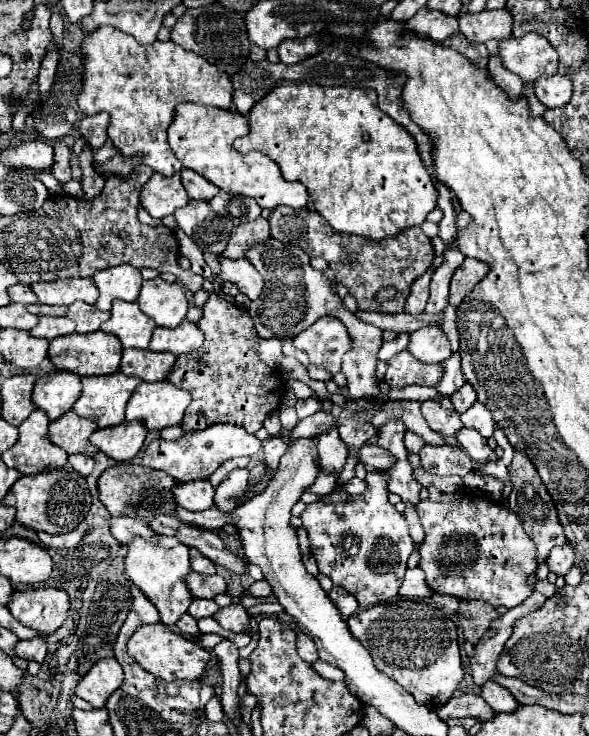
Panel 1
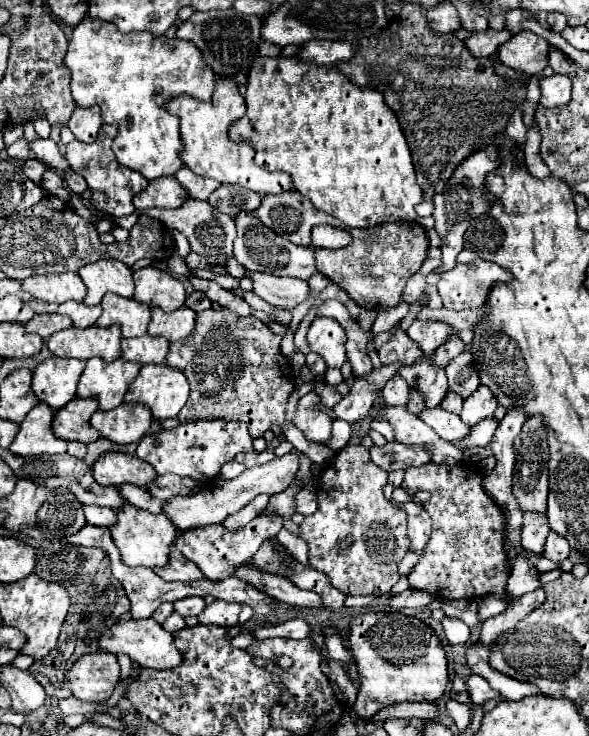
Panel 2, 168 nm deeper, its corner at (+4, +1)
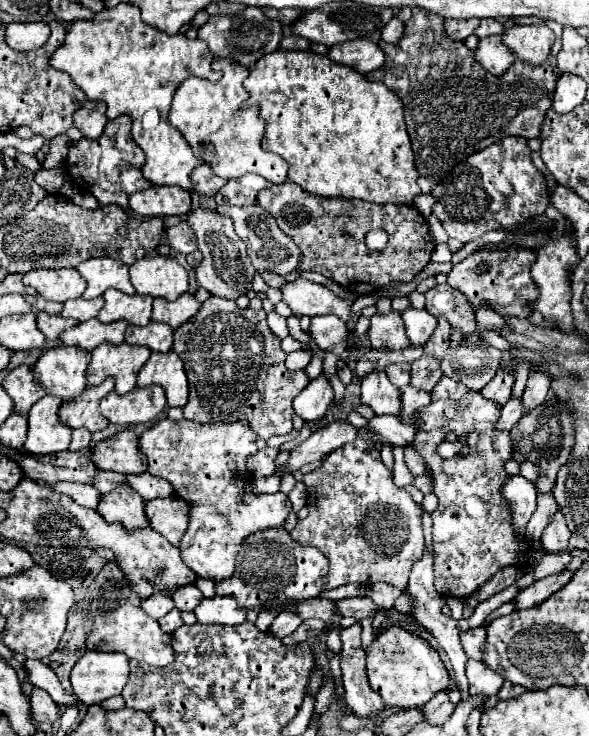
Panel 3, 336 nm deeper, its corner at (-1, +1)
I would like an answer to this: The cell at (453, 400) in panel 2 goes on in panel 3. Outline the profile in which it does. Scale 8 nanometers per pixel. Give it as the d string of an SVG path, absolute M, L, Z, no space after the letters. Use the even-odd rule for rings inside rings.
M442 376L442 380L434 386L432 390L432 402L424 412L420 412L420 424L418 424L418 436L414 440L414 448L424 456L424 460L430 466L430 478L432 478L432 492L438 496L438 508L432 512L432 542L434 542L434 552L436 552L436 562L434 562L434 588L442 596L454 596L454 598L468 598L478 588L488 582L500 568L516 564L522 566L524 560L530 554L530 546L520 540L516 540L514 528L512 528L512 518L508 516L508 504L504 504L504 498L500 496L500 484L508 478L504 472L504 462L512 458L512 444L510 444L510 434L508 432L492 432L492 424L496 424L496 416L500 416L500 408L492 404L492 400L486 400L478 392L468 392L464 384L454 382L448 376ZM452 430L454 434L468 432L468 446L470 454L466 456L456 456L442 460L436 456L436 444L444 440L444 432Z

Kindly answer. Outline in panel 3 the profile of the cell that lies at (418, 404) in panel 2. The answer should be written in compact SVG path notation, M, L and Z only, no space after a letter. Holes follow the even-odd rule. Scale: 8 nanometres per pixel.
M424 354L416 362L412 362L412 382L410 384L416 386L416 388L422 388L422 390L430 392L442 376L444 374L440 370L440 362L432 356Z

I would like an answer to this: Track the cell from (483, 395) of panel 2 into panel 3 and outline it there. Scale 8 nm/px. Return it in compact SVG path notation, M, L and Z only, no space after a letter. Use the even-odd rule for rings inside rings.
M498 370L496 376L480 390L480 394L486 396L488 400L494 400L498 406L504 406L510 400L512 384L514 384L514 378L508 372Z

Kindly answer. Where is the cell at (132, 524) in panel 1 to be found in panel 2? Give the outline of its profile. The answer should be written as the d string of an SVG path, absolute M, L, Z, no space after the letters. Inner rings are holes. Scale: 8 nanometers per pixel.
M87 504L87 506L83 506L83 512L85 512L87 522L91 522L95 526L109 526L115 522L115 512L111 508Z

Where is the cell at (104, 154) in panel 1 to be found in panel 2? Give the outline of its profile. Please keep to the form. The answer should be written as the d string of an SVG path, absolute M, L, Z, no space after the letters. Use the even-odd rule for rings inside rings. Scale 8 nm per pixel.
M103 124L103 128L99 130L99 136L93 144L85 144L85 142L79 142L79 140L73 140L69 146L67 146L67 162L71 166L73 172L81 174L87 184L89 184L89 190L91 190L91 206L101 212L101 214L109 214L109 216L129 216L133 214L135 206L133 206L133 196L137 192L141 192L143 188L147 188L147 178L141 176L139 172L119 164L111 152L111 142L115 140L117 136L117 128L115 124Z

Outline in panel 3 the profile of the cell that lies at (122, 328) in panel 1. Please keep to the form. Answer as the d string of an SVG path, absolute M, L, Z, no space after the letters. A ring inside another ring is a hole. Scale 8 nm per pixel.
M106 290L104 292L104 308L98 314L98 320L102 324L110 324L116 320L126 320L134 326L146 326L150 322L152 312L152 300L150 296L128 296L120 290Z

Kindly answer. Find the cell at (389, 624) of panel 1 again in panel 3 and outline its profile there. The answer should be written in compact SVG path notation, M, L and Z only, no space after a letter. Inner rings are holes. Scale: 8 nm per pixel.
M390 624L376 632L374 642L366 650L366 672L372 690L382 696L384 706L422 708L436 692L446 690L450 684L450 676L440 654L424 638L400 624Z

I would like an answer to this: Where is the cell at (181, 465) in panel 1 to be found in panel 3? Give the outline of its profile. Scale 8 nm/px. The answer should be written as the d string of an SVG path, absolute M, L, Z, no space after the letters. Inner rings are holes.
M160 420L150 430L146 430L140 436L140 450L148 458L148 472L154 476L160 476L168 480L174 486L174 494L184 498L192 504L190 508L190 524L188 530L180 542L182 560L200 576L208 580L226 580L234 574L236 556L244 544L244 540L254 534L268 528L282 528L286 524L290 508L286 506L288 494L276 492L276 494L252 494L250 482L252 476L246 470L246 456L254 454L256 448L256 432L250 428L246 420L236 422L208 422L208 424L196 424L190 420Z

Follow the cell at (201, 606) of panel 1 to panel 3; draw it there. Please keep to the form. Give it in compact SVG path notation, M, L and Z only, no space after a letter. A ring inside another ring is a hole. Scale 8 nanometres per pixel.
M190 584L190 586L178 588L172 594L172 600L174 600L174 604L176 604L176 608L180 612L194 612L196 604L200 604L204 600L204 596L202 596L202 592L194 584Z

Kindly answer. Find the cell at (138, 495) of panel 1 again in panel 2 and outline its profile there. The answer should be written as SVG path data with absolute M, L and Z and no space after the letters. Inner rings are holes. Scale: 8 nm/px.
M125 452L101 454L93 464L93 474L95 474L95 480L105 486L117 486L117 484L129 482L141 488L145 488L157 476L151 464Z

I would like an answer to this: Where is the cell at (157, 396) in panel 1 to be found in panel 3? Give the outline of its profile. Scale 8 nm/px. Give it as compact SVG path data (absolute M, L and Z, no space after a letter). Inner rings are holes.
M152 352L148 362L142 366L138 374L138 388L160 386L166 392L170 408L182 408L188 402L188 380L184 372L184 364L178 354L158 354Z

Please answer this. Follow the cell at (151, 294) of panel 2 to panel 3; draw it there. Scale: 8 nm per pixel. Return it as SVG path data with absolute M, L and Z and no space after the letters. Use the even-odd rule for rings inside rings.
M166 256L136 260L130 266L130 280L138 294L170 302L188 292L188 272L174 258Z

